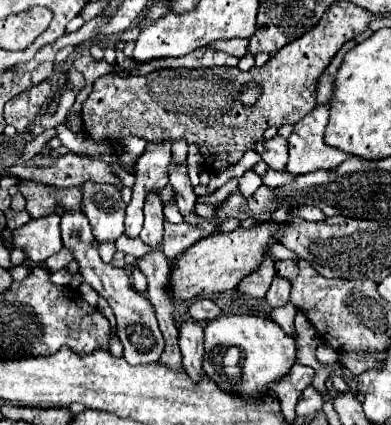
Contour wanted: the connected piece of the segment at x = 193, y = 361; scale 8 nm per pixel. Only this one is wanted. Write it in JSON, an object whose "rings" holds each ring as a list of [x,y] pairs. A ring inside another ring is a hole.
{"rings":[[[184,320],[178,328],[178,346],[182,352],[182,364],[192,380],[200,380],[204,374],[202,358],[204,358],[204,332],[202,324],[196,320]]]}

